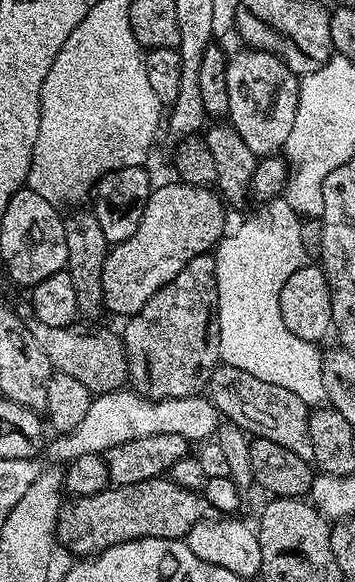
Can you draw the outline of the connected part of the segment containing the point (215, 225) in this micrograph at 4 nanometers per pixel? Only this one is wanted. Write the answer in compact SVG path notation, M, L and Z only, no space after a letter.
M180 179L174 182L174 185L158 184L154 188L135 235L121 245L112 246L105 256L101 268L103 306L118 313L121 319L134 317L155 291L171 283L191 259L208 254L226 232L226 206L212 188L186 185Z

